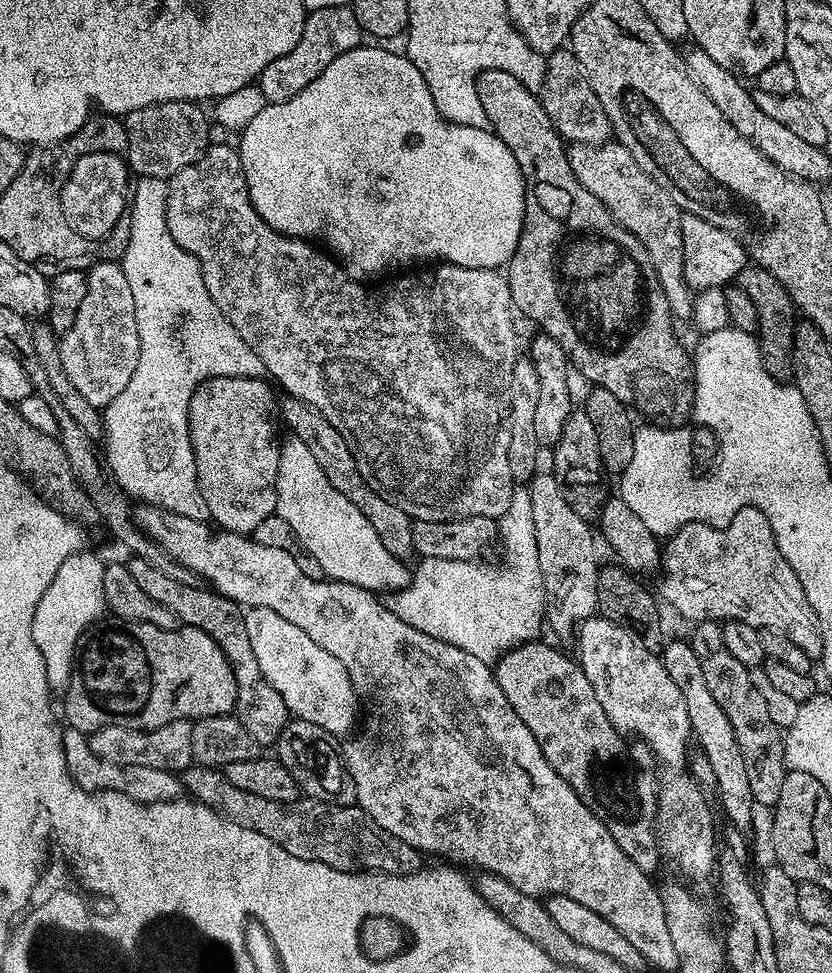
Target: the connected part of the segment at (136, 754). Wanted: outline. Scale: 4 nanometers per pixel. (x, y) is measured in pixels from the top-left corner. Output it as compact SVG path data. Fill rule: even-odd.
M175 720L161 728L127 728L125 724L105 723L96 733L88 736L94 754L106 758L115 764L133 764L134 766L154 766L154 770L166 770L183 774L193 767L192 737L193 721Z

